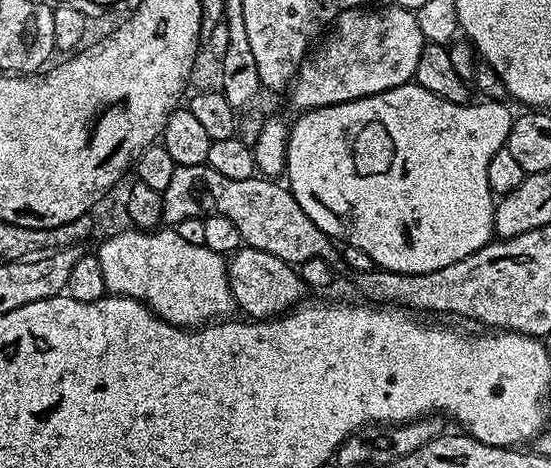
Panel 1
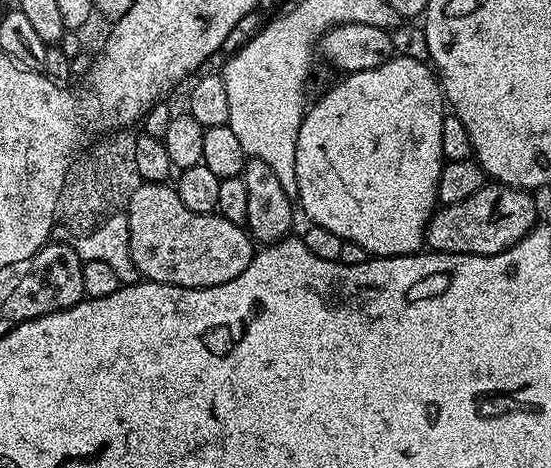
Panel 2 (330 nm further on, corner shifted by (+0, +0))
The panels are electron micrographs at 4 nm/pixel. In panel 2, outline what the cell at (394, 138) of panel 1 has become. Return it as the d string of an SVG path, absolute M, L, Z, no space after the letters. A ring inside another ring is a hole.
M393 55L382 66L374 70L362 70L345 75L325 96L311 101L305 111L304 121L298 130L298 154L296 155L296 169L298 170L298 204L304 207L312 224L330 230L330 234L338 234L350 243L357 243L366 250L369 257L383 258L385 256L410 256L425 247L424 230L428 227L428 220L438 207L438 174L442 174L442 166L446 163L442 150L442 126L446 115L446 101L440 87L439 79L431 67L423 60Z

